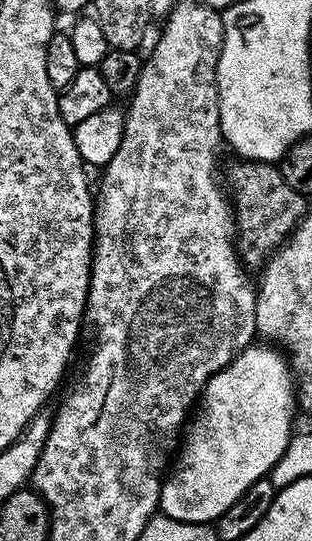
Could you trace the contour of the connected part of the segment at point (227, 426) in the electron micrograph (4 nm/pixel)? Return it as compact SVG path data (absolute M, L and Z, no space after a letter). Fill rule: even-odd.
M255 343L251 345L249 349L239 353L232 363L228 363L228 367L224 367L219 373L213 373L210 376L210 382L202 388L202 396L198 398L196 408L189 418L188 428L181 438L180 452L169 470L168 476L162 482L162 494L158 500L161 516L171 517L177 521L187 521L193 525L217 522L218 518L224 515L224 511L228 511L228 507L232 507L232 503L239 501L259 479L267 476L277 461L281 459L281 456L284 455L292 438L290 428L294 425L294 409L296 410L296 381L292 376L291 366L288 364L287 358L278 349L269 344Z

